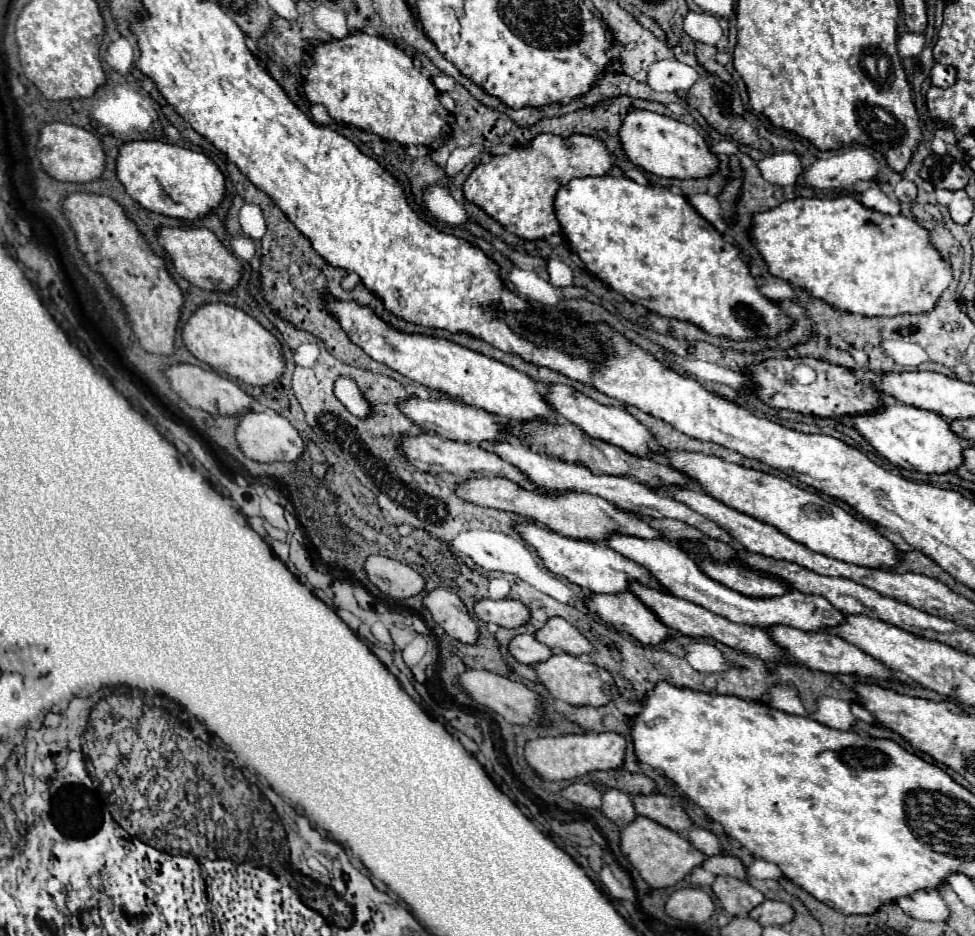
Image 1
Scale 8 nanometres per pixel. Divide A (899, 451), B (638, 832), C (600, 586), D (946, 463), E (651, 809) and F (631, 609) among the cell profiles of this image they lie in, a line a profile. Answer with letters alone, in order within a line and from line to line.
A D
B
C
E
F

